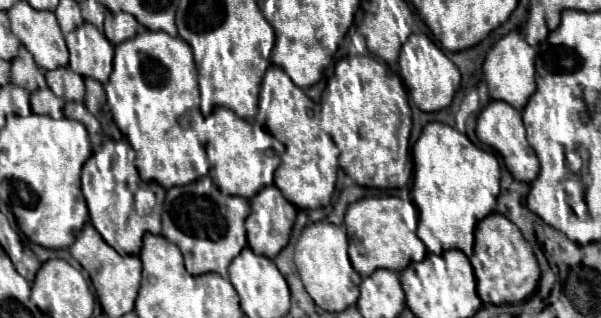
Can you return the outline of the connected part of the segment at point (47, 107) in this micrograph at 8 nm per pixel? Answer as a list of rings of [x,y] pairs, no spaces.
[[[36,89],[32,93],[30,105],[32,105],[34,113],[44,113],[44,115],[60,119],[62,117],[62,105],[64,105],[64,101],[58,99],[50,89]]]

